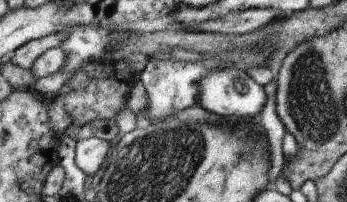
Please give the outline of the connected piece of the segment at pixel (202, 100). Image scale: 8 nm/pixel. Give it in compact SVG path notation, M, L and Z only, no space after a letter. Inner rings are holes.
M218 69L208 71L197 82L197 105L216 117L258 116L264 106L266 96L262 87L246 75L244 71Z

